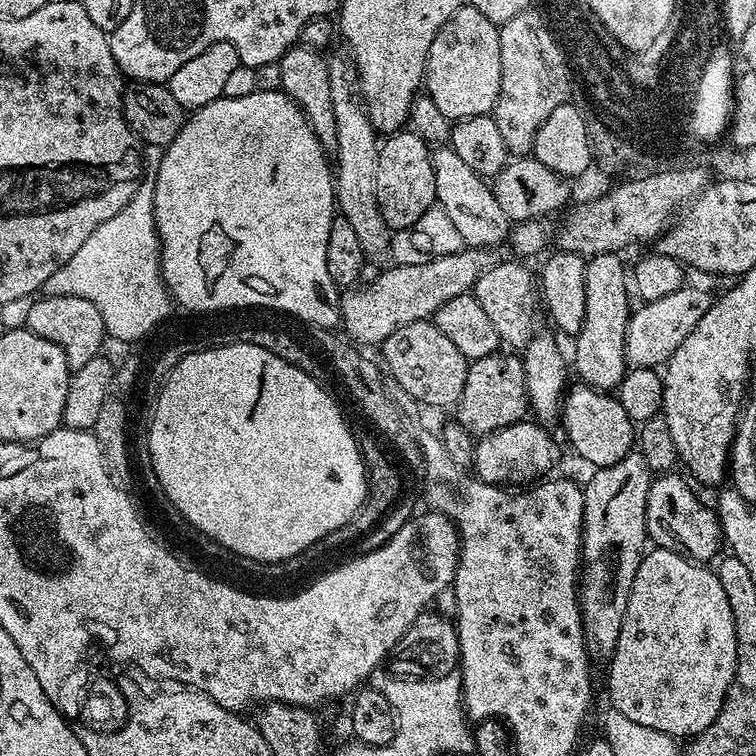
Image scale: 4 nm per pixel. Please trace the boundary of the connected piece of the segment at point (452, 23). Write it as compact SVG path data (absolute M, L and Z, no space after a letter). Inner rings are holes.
M471 6L460 8L445 22L442 30L438 30L434 42L430 42L428 66L424 70L426 94L434 98L438 110L442 110L449 122L469 120L491 113L496 106L501 82L499 27Z

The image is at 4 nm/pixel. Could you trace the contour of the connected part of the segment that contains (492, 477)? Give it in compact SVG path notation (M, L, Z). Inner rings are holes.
M536 422L528 423L511 424L475 441L471 467L479 479L487 484L501 486L528 486L551 473L548 471L556 460L556 444L552 441L551 434L544 429L547 427Z

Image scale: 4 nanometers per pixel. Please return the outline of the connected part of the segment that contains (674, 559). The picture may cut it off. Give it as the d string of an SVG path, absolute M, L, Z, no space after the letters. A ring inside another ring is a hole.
M653 547L645 551L638 566L638 574L630 586L630 594L626 602L626 610L622 618L622 626L618 634L616 649L613 650L608 664L608 696L611 707L616 708L631 722L641 726L648 726L651 730L664 732L673 738L688 736L695 738L699 732L705 732L706 729L718 718L718 714L724 705L724 697L728 694L728 687L732 684L732 679L736 677L736 653L738 651L738 622L730 610L730 598L726 598L726 590L722 590L722 582L711 567L695 560L689 560L687 556L680 556L677 552L671 552L665 548Z

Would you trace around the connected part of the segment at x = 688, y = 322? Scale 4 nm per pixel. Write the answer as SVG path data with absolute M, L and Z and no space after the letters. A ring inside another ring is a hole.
M685 286L674 290L674 294L666 294L666 298L649 300L641 303L640 309L633 311L626 326L626 358L633 368L656 368L667 365L668 359L686 342L686 334L698 326L702 314L713 302L700 288Z

